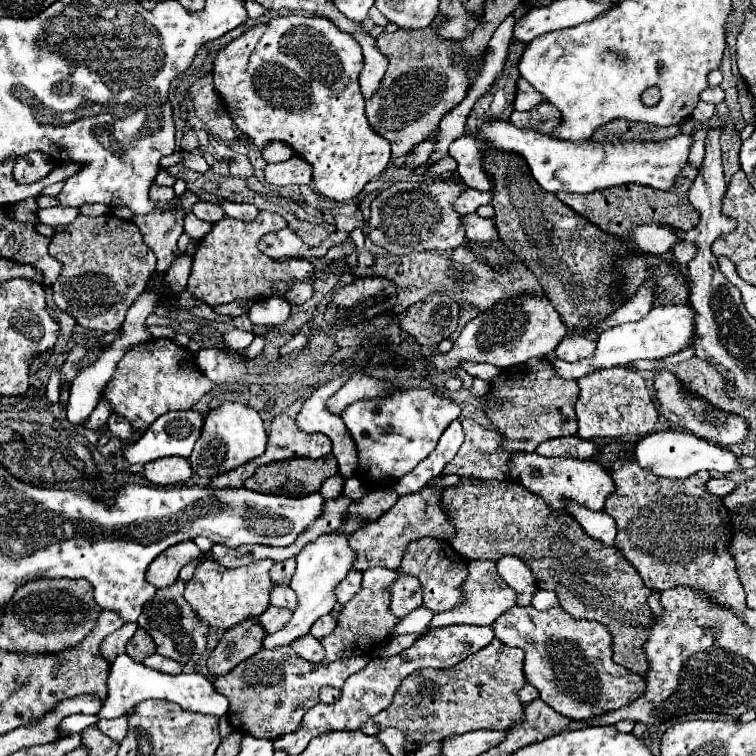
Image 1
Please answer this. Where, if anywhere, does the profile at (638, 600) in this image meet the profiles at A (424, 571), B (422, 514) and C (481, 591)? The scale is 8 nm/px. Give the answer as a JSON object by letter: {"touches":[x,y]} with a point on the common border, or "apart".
{"A":{"touches":[457,552]},"B":{"touches":[447,515]},"C":{"touches":[483,559]}}

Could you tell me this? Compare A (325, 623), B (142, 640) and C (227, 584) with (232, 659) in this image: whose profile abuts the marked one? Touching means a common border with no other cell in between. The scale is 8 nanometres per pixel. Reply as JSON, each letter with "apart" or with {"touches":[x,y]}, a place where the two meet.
{"A":"apart","B":"apart","C":{"touches":[239,623]}}

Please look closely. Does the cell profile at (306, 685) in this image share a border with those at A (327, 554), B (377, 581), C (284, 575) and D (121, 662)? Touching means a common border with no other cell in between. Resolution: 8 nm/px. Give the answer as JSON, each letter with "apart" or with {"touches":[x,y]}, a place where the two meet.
{"A":{"touches":[276,647]},"B":{"touches":[344,658]},"C":"apart","D":{"touches":[218,691]}}

